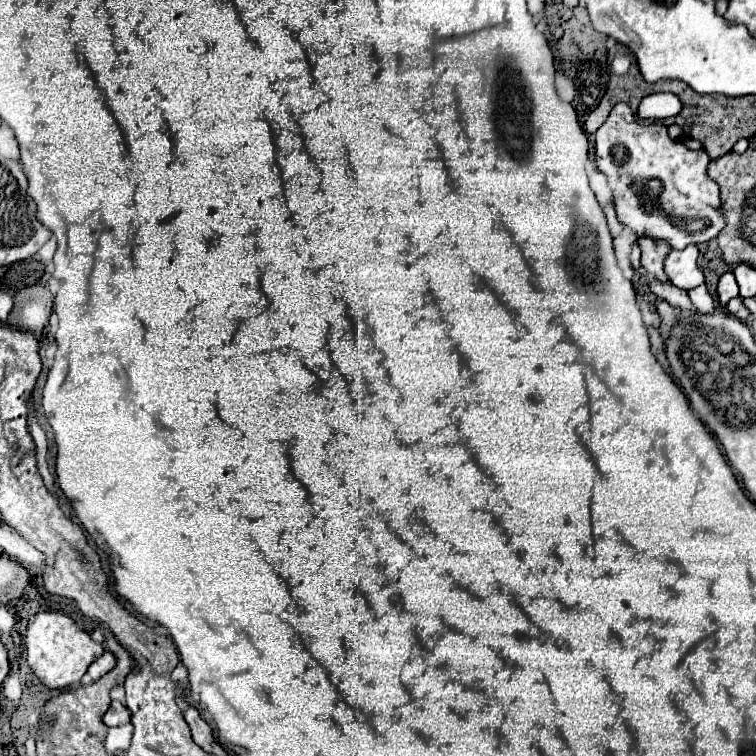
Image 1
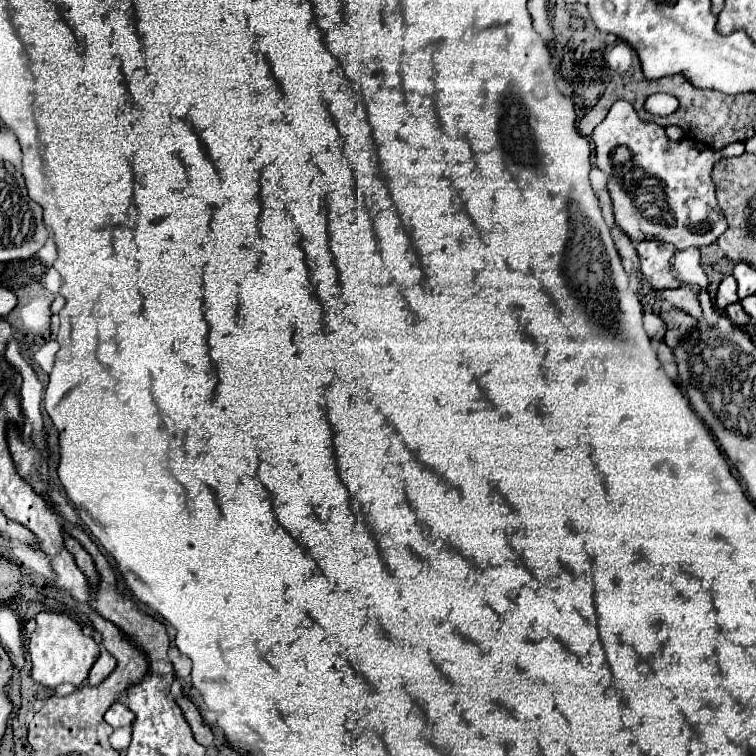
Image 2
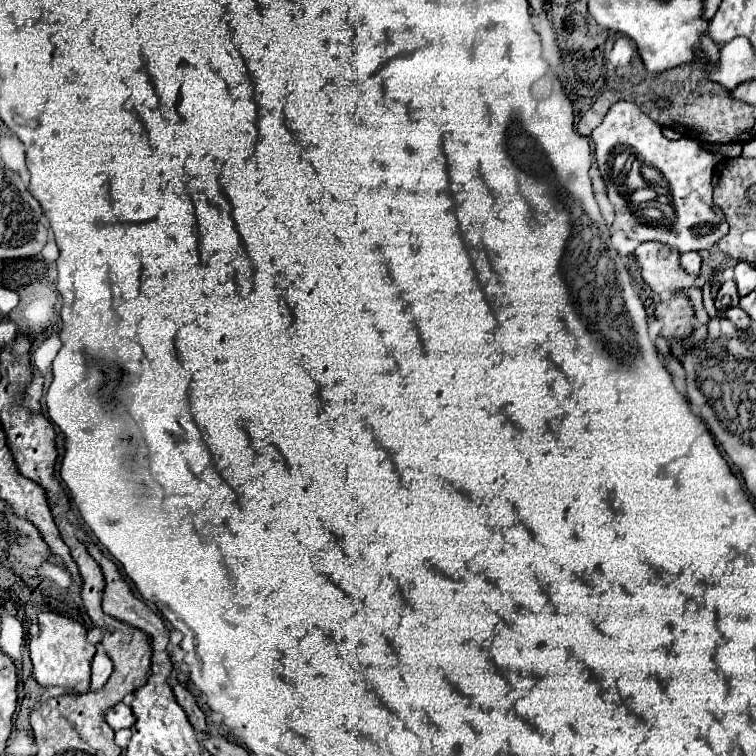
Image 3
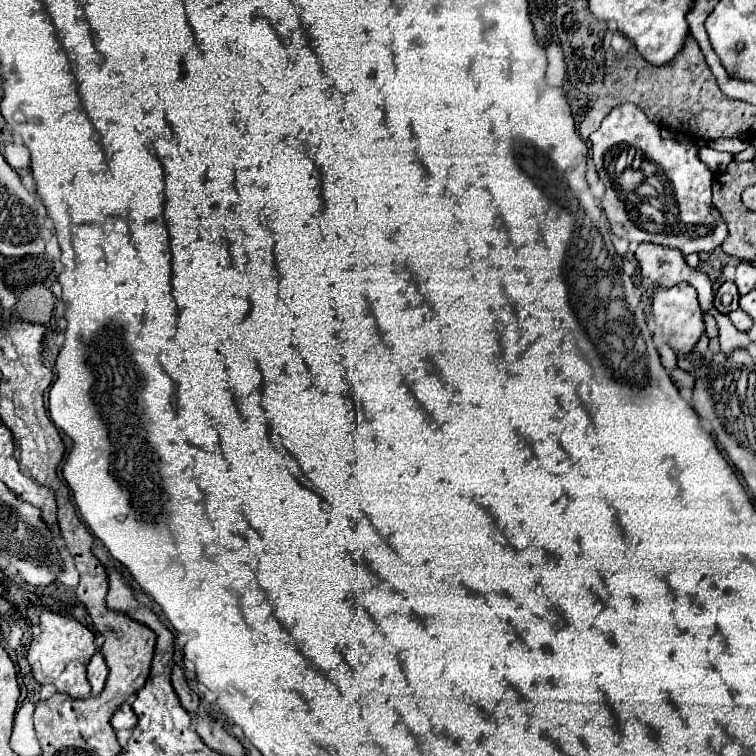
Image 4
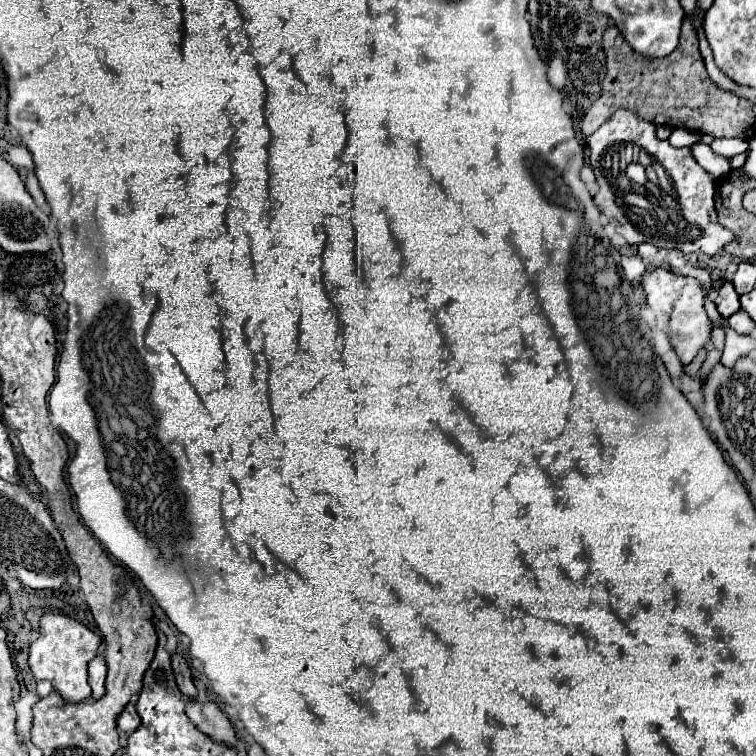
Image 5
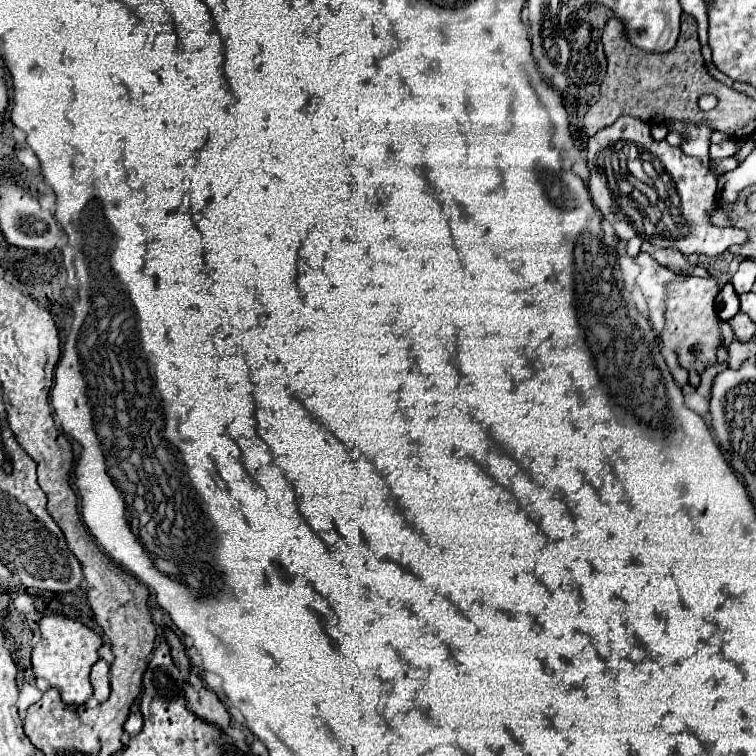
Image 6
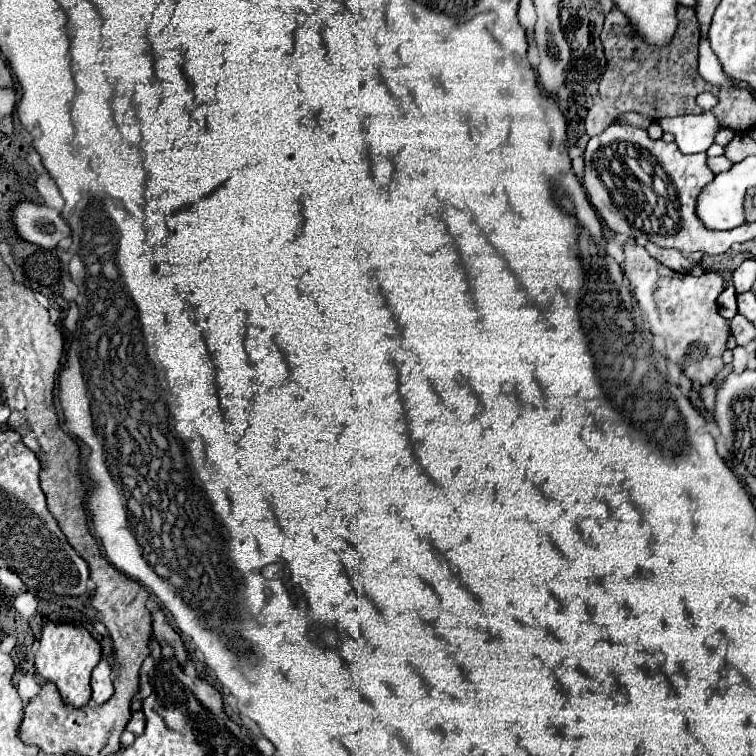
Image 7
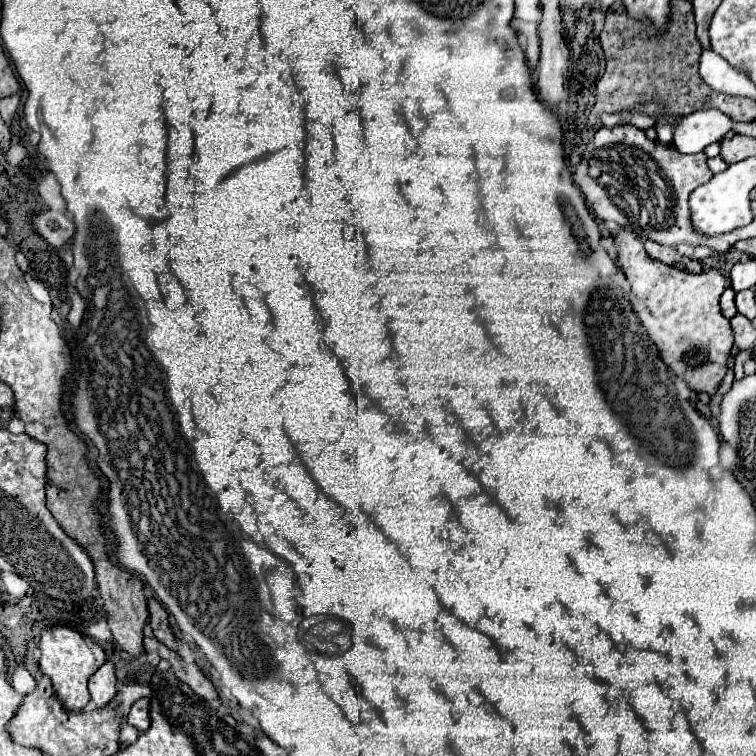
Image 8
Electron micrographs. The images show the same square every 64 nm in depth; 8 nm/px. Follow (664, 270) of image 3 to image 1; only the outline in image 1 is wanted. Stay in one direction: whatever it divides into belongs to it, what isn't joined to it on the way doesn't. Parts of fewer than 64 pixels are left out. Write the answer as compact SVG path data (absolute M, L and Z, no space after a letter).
M640 236L638 246L642 250L642 268L646 274L660 282L666 282L668 276L664 272L664 256L670 252L670 246L664 240L654 240L648 236Z

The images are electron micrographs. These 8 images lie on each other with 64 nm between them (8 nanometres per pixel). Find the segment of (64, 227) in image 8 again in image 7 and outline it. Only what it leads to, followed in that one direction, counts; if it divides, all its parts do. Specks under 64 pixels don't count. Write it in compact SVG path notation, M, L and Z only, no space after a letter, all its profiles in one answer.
M20 200L10 208L10 220L16 236L28 244L52 250L60 240L68 238L68 224L60 220L60 212L42 204Z

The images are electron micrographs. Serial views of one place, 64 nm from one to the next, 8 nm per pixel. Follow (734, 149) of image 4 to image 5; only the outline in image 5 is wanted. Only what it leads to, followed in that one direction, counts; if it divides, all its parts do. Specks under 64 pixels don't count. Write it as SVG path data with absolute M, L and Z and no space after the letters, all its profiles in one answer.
M718 138L710 146L712 146L712 150L716 154L726 156L726 158L732 158L732 156L748 150L748 142L746 140L740 140L740 138Z

